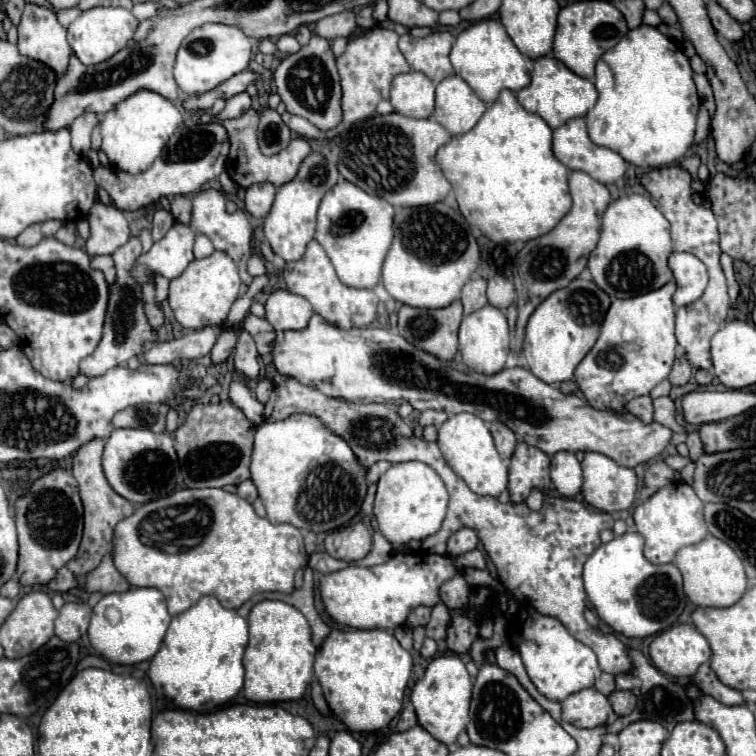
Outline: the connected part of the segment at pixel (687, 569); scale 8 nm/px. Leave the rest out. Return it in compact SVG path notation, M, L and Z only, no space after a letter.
M706 536L702 542L682 548L676 554L674 564L684 576L684 594L696 606L728 608L736 604L748 590L748 580L744 574L742 560L736 556L736 552L732 552L732 548L728 548L728 544L716 540L714 536Z

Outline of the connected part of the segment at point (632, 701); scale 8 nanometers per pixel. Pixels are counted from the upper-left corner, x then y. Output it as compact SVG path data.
M614 690L610 696L608 696L614 712L618 716L628 716L634 706L636 706L636 696L632 692L622 692L622 690Z

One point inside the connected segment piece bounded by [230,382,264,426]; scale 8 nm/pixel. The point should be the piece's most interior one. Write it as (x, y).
(240, 394)

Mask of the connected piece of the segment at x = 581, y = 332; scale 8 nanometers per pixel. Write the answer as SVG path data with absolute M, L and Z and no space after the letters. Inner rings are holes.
M576 278L566 288L552 292L530 316L526 324L524 358L534 376L546 384L560 384L574 378L574 370L580 360L590 352L598 340L600 324L610 308L610 298L592 280Z

